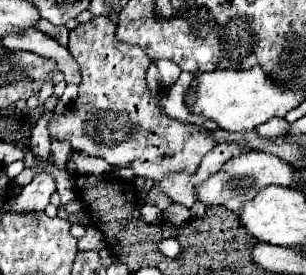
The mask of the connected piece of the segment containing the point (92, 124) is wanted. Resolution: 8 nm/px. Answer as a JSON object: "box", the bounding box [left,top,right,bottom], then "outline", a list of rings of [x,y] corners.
{"box":[49,17,217,181],"outline":[[[93,17],[91,21],[75,27],[69,33],[67,49],[79,63],[83,81],[79,85],[79,95],[73,101],[73,105],[69,105],[69,109],[63,115],[53,115],[49,123],[51,137],[65,139],[71,143],[75,151],[103,157],[107,163],[115,167],[129,167],[139,177],[151,179],[151,181],[161,181],[165,175],[179,173],[179,171],[193,175],[199,169],[201,159],[217,145],[217,141],[211,137],[207,127],[181,123],[177,119],[171,119],[161,109],[161,99],[165,97],[163,91],[147,89],[147,81],[145,81],[145,73],[147,73],[147,67],[151,65],[151,59],[141,47],[129,45],[117,39],[115,23],[109,17]]]}

